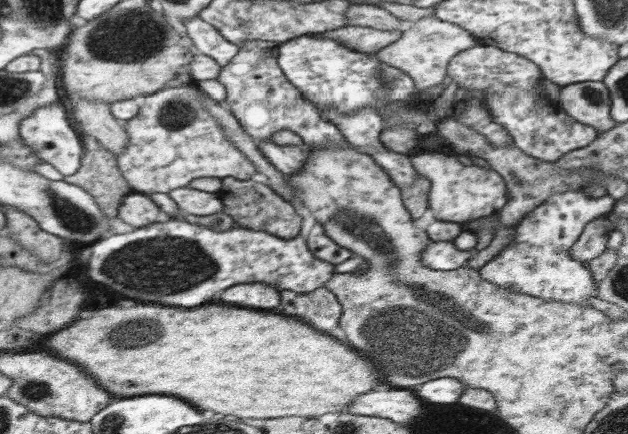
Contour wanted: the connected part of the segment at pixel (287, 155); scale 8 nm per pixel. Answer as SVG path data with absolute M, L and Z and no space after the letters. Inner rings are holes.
M271 140L256 142L261 154L282 174L288 175L304 169L308 151L302 151L294 145L277 145Z

